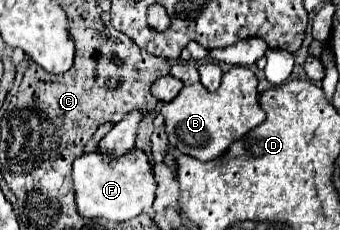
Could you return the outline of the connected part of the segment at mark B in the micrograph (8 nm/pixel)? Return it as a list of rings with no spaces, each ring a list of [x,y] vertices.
[[[233,66],[229,72],[225,72],[223,84],[217,88],[217,92],[205,90],[199,82],[185,86],[177,98],[163,104],[161,114],[165,116],[165,132],[171,146],[197,160],[215,160],[223,156],[235,140],[243,138],[249,130],[265,120],[265,112],[257,100],[255,74],[243,66]]]

